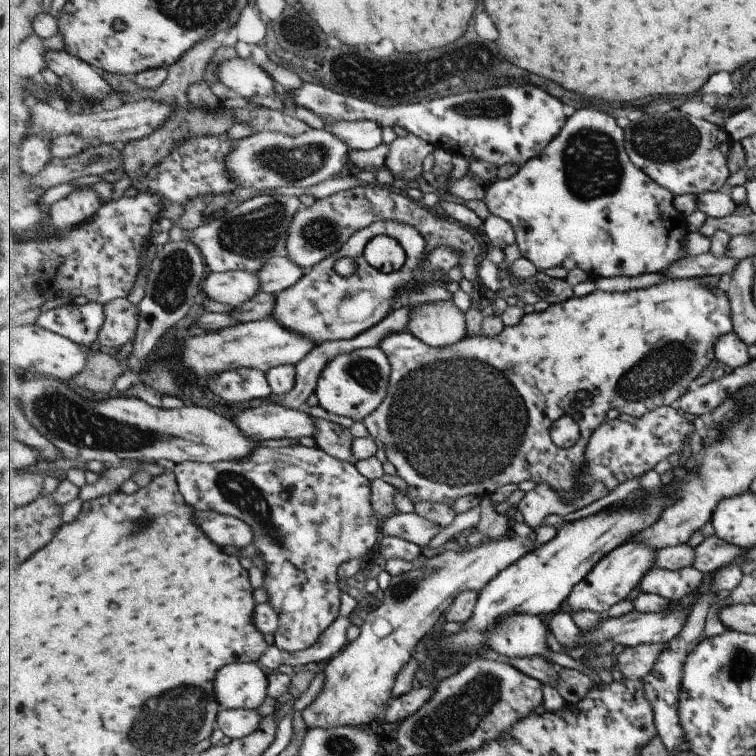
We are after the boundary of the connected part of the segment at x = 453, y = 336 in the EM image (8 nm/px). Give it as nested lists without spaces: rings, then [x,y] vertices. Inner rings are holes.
[[[452,300],[418,304],[408,331],[431,348],[445,347],[467,337],[466,314]]]

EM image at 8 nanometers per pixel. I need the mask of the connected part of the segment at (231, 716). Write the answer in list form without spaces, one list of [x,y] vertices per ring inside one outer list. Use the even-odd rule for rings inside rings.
[[[222,709],[218,715],[218,729],[233,739],[241,739],[256,732],[264,717],[255,709]]]

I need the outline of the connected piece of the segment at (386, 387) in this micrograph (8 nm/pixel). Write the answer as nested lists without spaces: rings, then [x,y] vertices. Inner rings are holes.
[[[366,347],[337,356],[324,370],[318,381],[316,397],[319,406],[328,413],[364,421],[381,407],[390,391],[392,365],[380,347]]]

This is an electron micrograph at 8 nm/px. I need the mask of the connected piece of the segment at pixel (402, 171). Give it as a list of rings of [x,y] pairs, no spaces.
[[[407,133],[405,138],[398,137],[389,145],[390,152],[386,157],[386,166],[396,178],[418,180],[423,172],[423,160],[429,154],[435,154],[437,149],[423,138]]]

